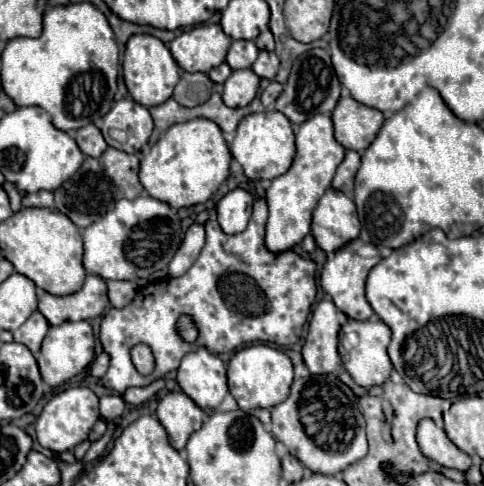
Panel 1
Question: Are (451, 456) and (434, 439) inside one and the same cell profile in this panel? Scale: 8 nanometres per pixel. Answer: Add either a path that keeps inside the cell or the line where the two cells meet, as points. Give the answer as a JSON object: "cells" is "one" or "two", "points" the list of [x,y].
{"cells":"one","points":[[442,446]]}

